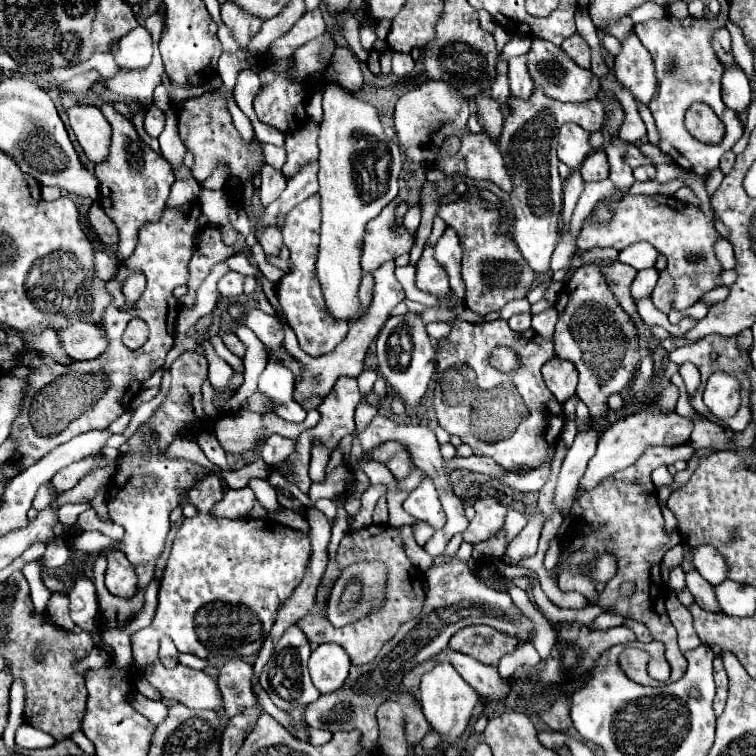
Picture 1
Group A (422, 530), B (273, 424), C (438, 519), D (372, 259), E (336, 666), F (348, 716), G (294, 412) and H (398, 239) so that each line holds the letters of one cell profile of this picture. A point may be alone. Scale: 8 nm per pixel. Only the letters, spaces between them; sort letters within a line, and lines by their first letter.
A
B
C
D H
E
F
G

